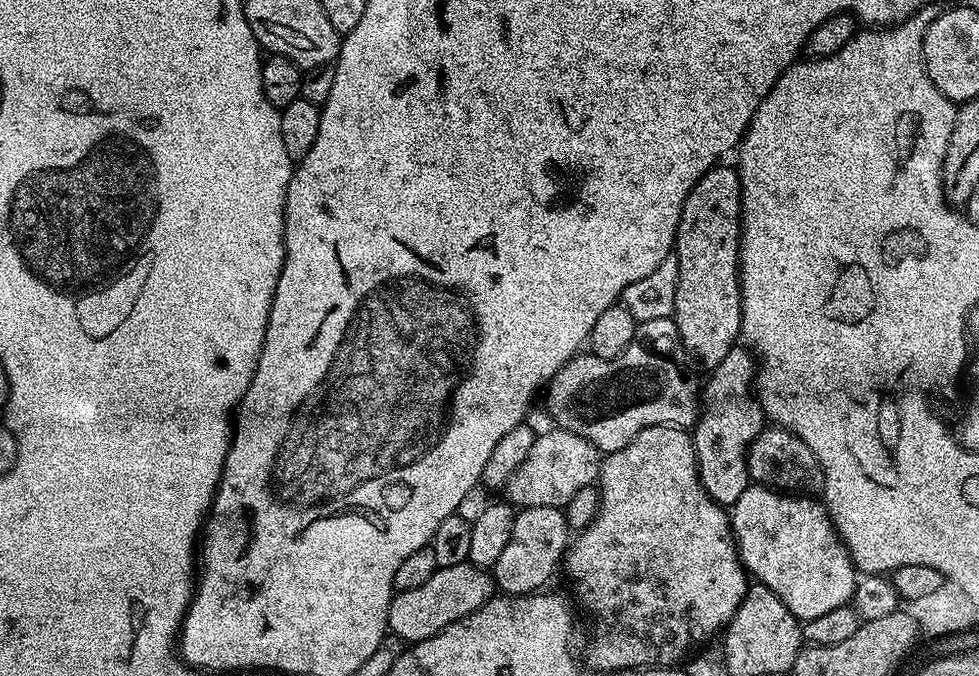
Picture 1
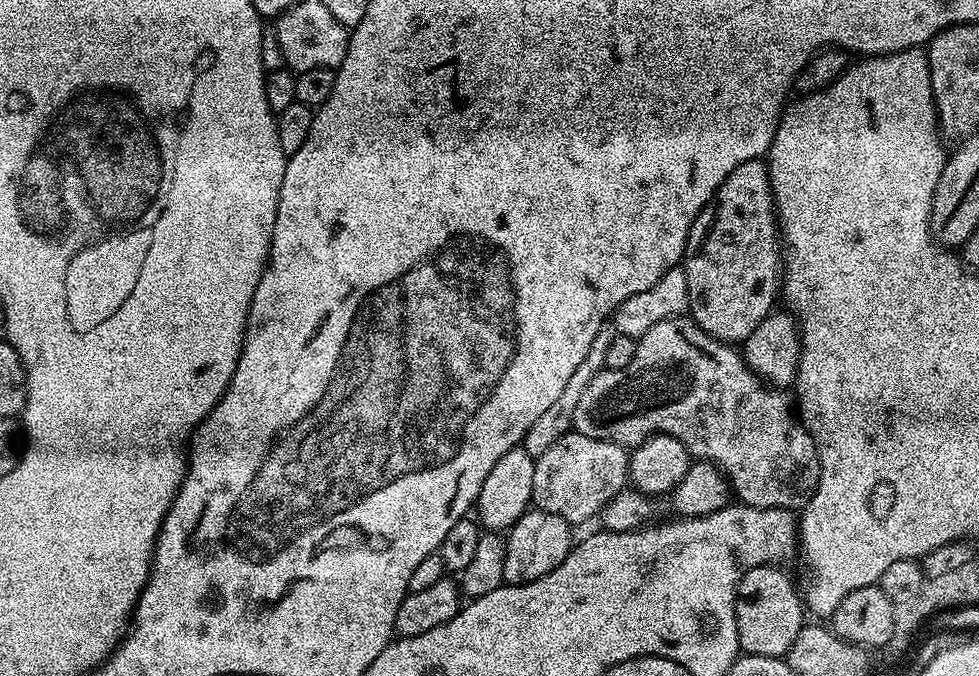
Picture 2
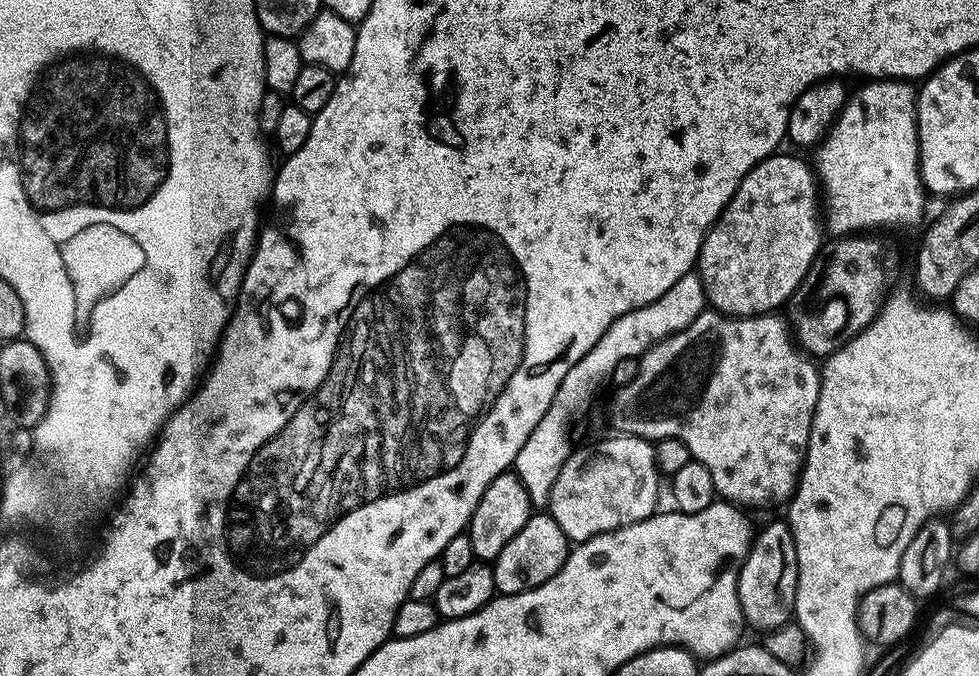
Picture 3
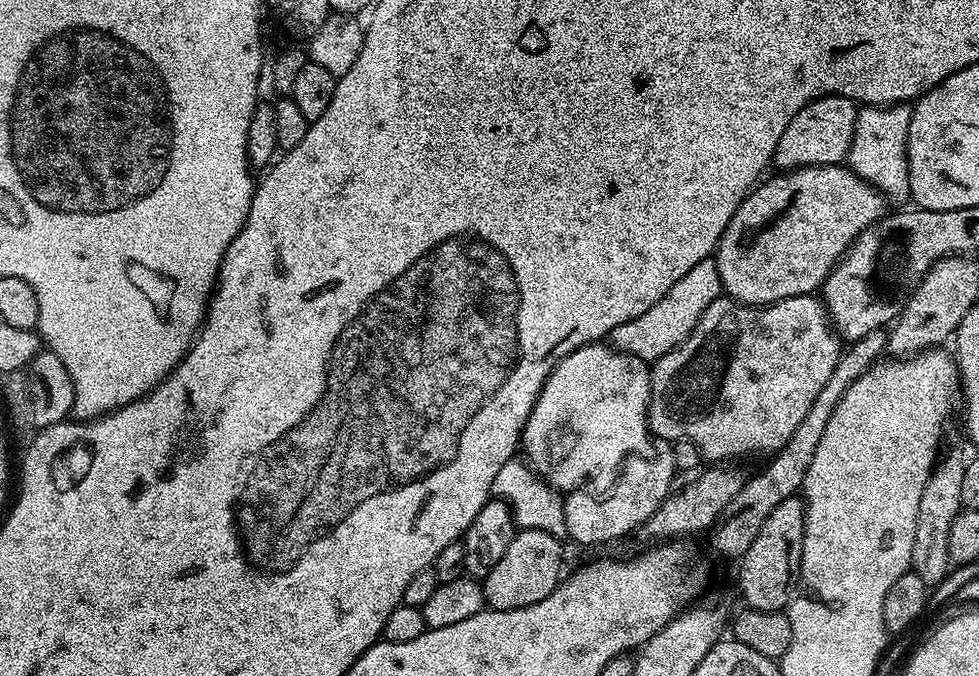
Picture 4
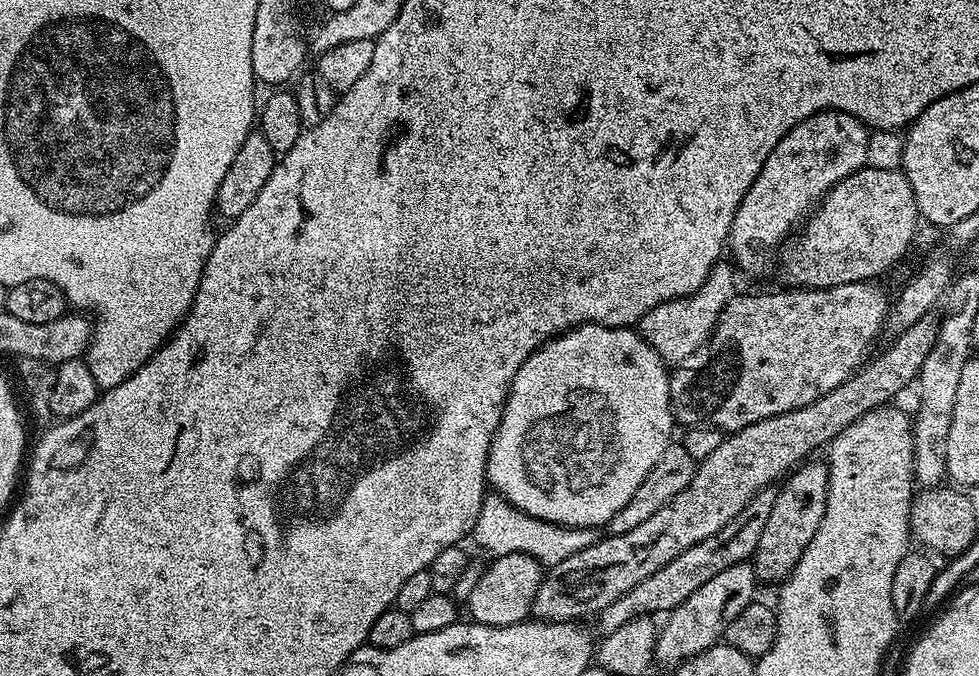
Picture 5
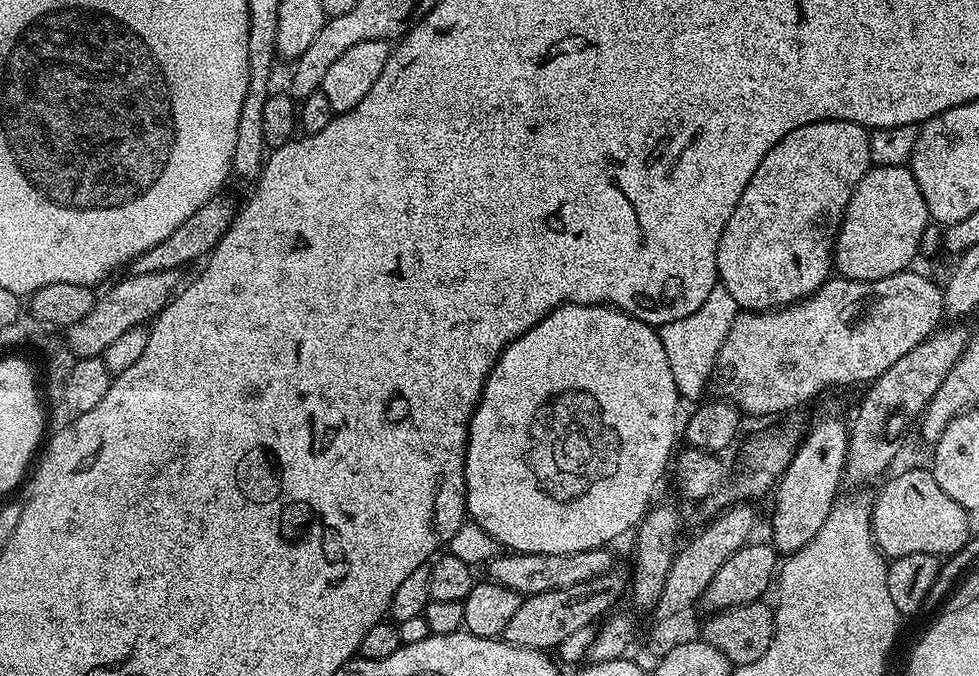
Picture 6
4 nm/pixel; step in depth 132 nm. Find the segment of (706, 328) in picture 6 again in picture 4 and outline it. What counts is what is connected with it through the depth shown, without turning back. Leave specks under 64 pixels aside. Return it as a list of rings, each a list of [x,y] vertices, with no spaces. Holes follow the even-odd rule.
[[[709,258],[698,262],[694,270],[686,270],[646,314],[638,314],[638,318],[630,318],[630,322],[622,322],[622,326],[614,326],[610,334],[611,347],[617,352],[625,352],[634,358],[642,359],[647,362],[654,362],[670,350],[674,350],[682,343],[689,334],[698,326],[706,306],[714,302],[722,294],[720,279],[718,278],[718,266],[715,259]]]

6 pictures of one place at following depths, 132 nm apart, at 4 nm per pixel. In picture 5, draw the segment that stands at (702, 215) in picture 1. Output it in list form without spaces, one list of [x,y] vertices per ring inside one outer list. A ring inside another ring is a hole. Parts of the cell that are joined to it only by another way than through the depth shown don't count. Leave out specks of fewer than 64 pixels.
[[[860,168],[828,191],[803,221],[804,233],[783,249],[785,285],[833,288],[875,281],[907,254],[920,219],[916,195],[903,171]]]

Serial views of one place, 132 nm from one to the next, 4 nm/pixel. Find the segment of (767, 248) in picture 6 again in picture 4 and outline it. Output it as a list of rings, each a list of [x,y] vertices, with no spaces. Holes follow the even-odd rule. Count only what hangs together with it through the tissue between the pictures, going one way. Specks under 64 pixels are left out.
[[[819,96],[818,99],[802,106],[802,110],[794,114],[790,126],[786,126],[786,134],[778,138],[775,167],[791,170],[819,164],[843,165],[848,159],[848,151],[852,145],[857,111],[857,101],[845,96]]]

